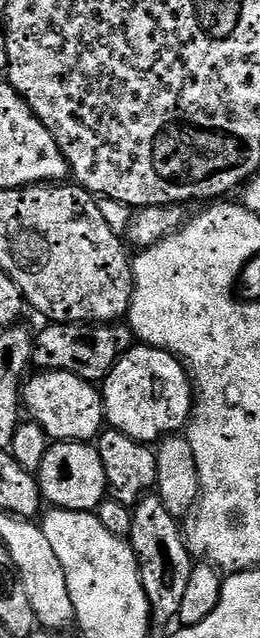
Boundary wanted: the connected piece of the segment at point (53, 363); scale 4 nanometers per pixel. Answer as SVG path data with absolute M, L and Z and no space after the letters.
M125 322L107 324L46 323L46 328L33 338L34 369L42 372L70 372L90 382L104 381L123 354L135 346L132 328Z

